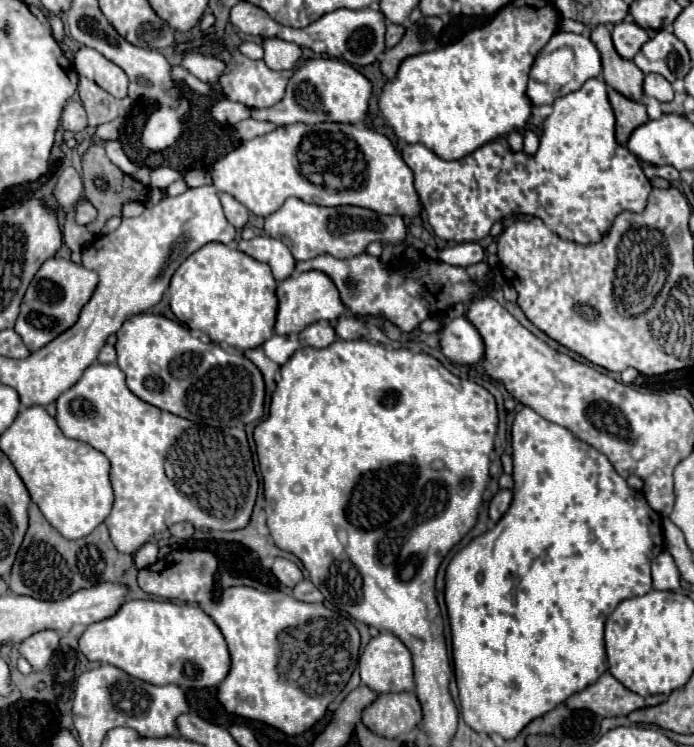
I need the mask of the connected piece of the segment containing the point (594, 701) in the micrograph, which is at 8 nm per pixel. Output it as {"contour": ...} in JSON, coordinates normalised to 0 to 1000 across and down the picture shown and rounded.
{"contour":[[[870,900],[856,916],[841,921],[839,926],[824,929],[813,942],[821,950],[853,950],[862,959],[879,961],[879,959],[902,959],[911,950],[934,948],[954,942],[963,932],[922,932],[899,921],[879,900]]]}

